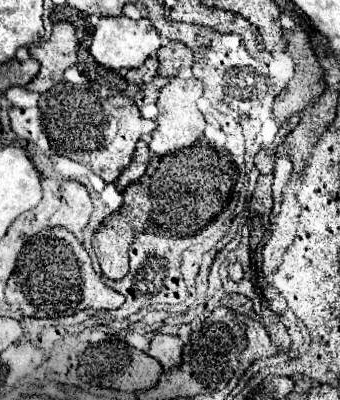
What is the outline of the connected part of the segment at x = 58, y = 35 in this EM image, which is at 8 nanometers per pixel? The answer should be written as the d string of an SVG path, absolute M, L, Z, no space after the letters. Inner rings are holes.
M56 22L52 36L46 42L30 48L30 56L38 60L42 68L36 78L26 84L26 90L46 92L56 86L62 80L64 70L78 62L76 52L78 40L74 34L74 26L70 22Z

